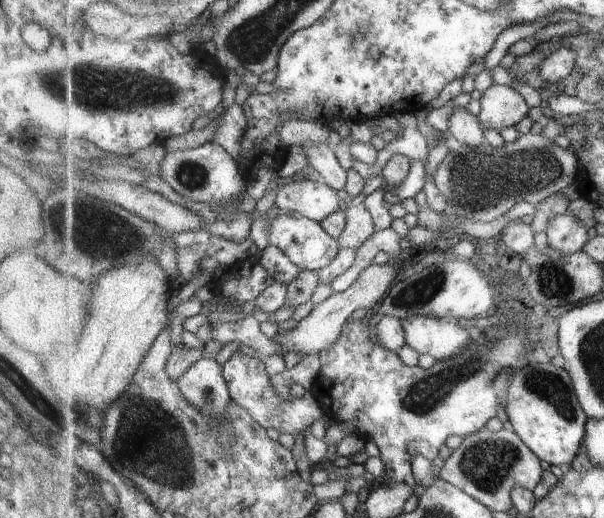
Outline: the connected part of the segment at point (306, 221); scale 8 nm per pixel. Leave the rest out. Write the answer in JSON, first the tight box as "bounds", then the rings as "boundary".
{"bounds":[270,212,341,271],"boundary":[[[279,212],[275,218],[270,219],[271,245],[279,247],[303,271],[317,271],[329,266],[340,253],[341,246],[338,239],[329,236],[320,222],[301,215],[291,215]]]}

